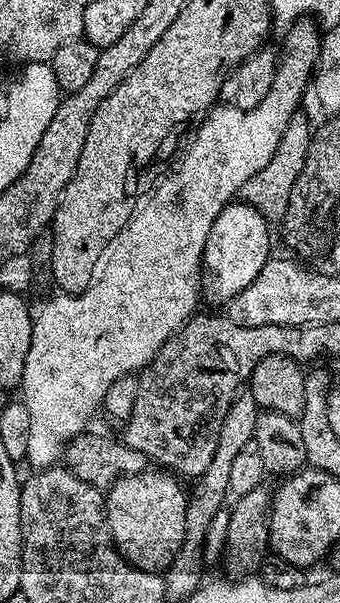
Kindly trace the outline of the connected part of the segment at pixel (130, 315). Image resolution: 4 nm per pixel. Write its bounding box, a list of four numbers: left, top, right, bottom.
[18,23,322,471]

